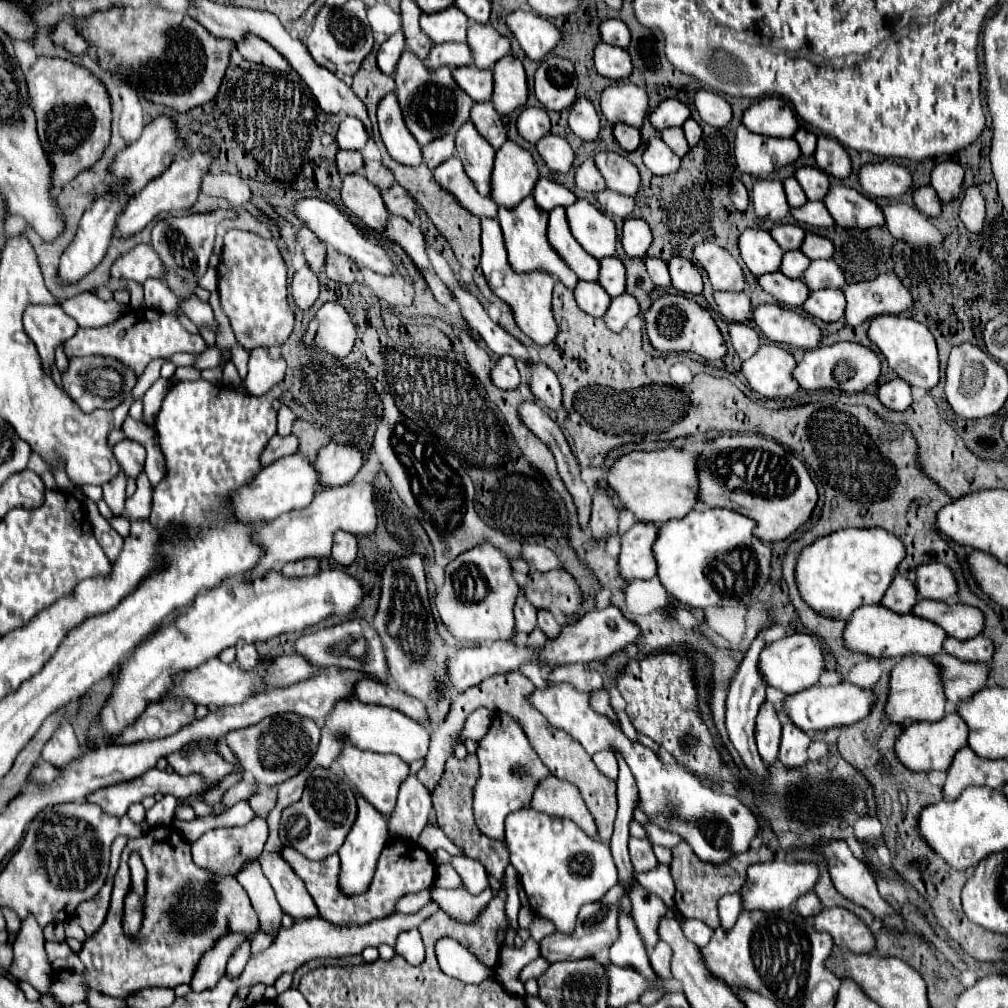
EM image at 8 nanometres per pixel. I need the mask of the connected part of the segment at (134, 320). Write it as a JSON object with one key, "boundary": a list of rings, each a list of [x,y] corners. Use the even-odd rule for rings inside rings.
{"boundary":[[[144,309],[144,313],[128,311],[116,321],[104,327],[84,329],[80,327],[72,339],[64,343],[64,353],[68,359],[72,357],[112,357],[132,369],[136,377],[140,377],[146,365],[154,359],[168,359],[174,353],[202,353],[208,349],[208,343],[202,341],[198,333],[190,333],[180,323],[176,313],[160,313],[156,309]]]}

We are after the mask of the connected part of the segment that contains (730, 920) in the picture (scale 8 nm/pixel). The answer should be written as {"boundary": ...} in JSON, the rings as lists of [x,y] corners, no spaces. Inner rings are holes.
{"boundary":[[[732,893],[732,895],[724,895],[718,903],[718,911],[720,911],[720,925],[722,927],[732,927],[736,923],[736,917],[742,911],[742,897],[740,893]]]}

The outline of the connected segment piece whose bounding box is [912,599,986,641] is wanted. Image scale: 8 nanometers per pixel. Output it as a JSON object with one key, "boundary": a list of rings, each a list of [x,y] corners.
{"boundary":[[[922,599],[916,603],[912,609],[918,617],[928,617],[930,621],[936,621],[940,627],[950,637],[956,637],[960,641],[972,639],[980,633],[984,633],[986,617],[978,607],[964,605],[964,603],[954,603],[946,605],[942,601],[932,601],[932,599]]]}

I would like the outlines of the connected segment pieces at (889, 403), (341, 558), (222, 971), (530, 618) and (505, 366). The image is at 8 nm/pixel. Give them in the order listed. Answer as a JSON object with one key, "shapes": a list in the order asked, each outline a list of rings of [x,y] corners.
{"shapes":[[[[900,377],[884,383],[884,385],[878,389],[878,397],[880,397],[880,401],[882,401],[886,407],[890,407],[890,409],[894,409],[894,411],[904,411],[904,409],[908,409],[908,405],[912,403],[910,385],[908,385],[904,379],[900,379]]],[[[336,531],[332,545],[332,559],[340,565],[352,565],[358,555],[358,539],[352,533]]],[[[228,933],[224,935],[218,943],[216,949],[210,949],[198,969],[196,969],[196,977],[192,979],[193,991],[200,992],[205,989],[214,989],[216,983],[226,975],[226,963],[232,957],[232,953],[246,941],[246,935],[242,933]]],[[[520,591],[516,605],[514,605],[514,617],[516,617],[516,629],[530,633],[536,627],[536,613],[538,609],[526,599],[526,595]]],[[[500,357],[500,361],[492,369],[492,381],[500,389],[516,389],[520,385],[516,361],[512,357]]]]}

